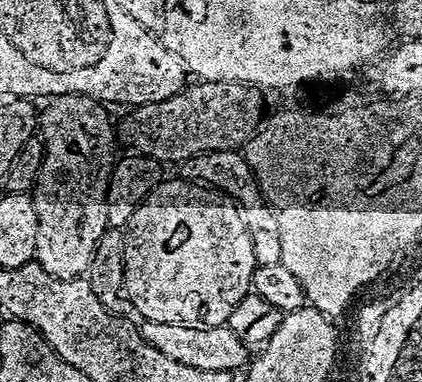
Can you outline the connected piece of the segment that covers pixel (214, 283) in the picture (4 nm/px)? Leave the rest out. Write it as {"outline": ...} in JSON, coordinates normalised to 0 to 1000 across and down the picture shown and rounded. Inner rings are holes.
{"outline":[[[445,469],[384,471],[329,531],[296,613],[296,749],[327,832],[424,856],[498,861],[533,851],[557,793],[595,764],[611,688],[583,560],[562,529]]]}

